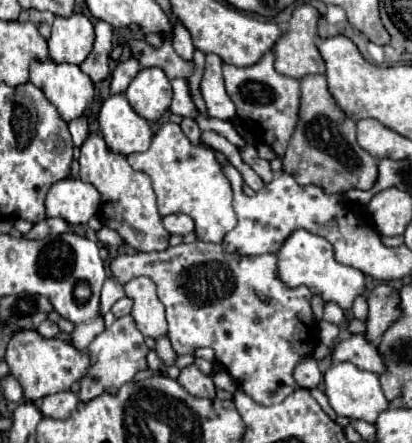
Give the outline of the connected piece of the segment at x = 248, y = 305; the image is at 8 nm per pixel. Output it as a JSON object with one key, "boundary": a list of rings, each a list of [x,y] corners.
{"boundary":[[[195,241],[153,253],[123,253],[113,257],[109,267],[113,279],[121,285],[141,275],[153,279],[157,285],[157,297],[167,311],[169,339],[177,355],[189,355],[199,347],[211,347],[215,351],[215,361],[227,369],[237,389],[261,405],[281,403],[295,391],[293,369],[301,357],[311,355],[317,347],[319,329],[309,305],[313,293],[307,287],[285,287],[277,279],[277,257],[273,253],[245,257],[227,253],[217,243]]]}

